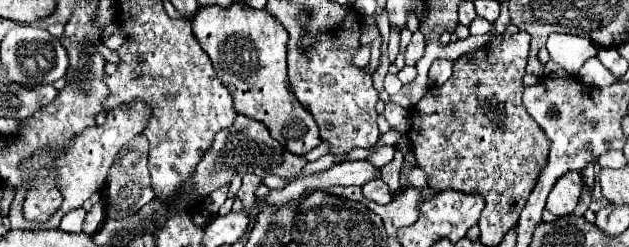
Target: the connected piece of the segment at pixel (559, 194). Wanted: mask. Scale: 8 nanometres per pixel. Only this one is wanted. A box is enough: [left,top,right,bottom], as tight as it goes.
[547,172,583,216]

